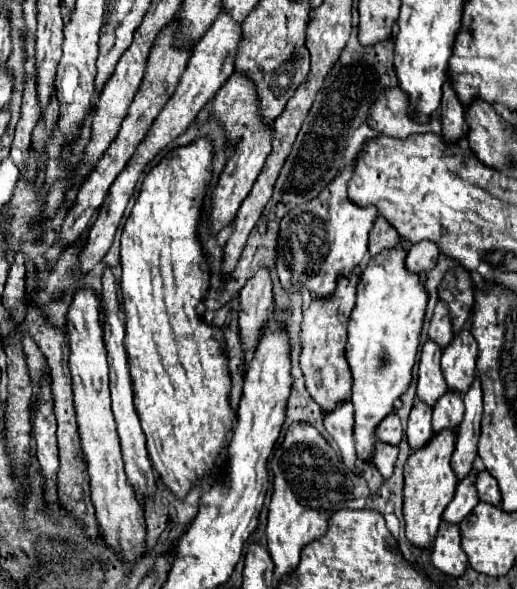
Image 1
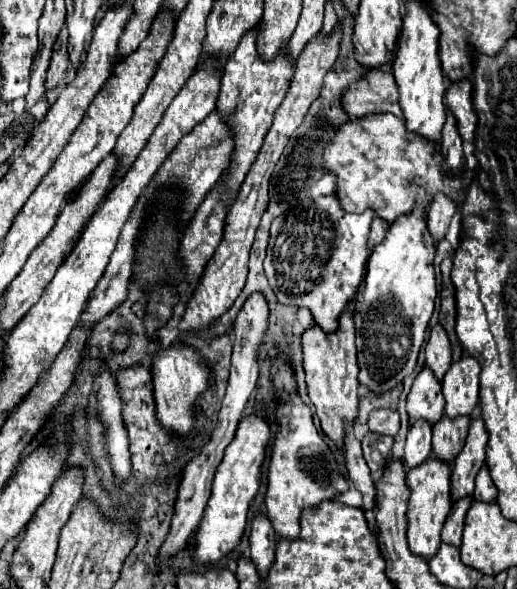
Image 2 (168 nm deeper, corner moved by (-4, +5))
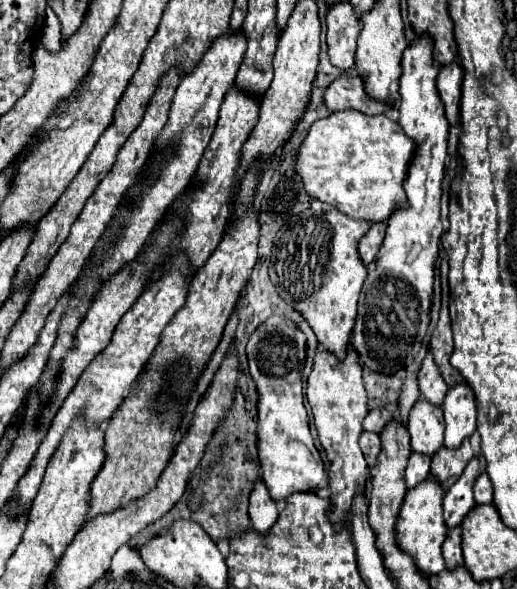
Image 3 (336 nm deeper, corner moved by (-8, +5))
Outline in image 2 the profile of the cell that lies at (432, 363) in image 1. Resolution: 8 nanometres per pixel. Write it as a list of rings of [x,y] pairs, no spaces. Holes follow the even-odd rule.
[[[424,369],[416,377],[416,381],[408,393],[406,411],[408,411],[410,421],[424,419],[430,425],[436,425],[442,419],[442,415],[444,415],[442,385],[428,369]]]

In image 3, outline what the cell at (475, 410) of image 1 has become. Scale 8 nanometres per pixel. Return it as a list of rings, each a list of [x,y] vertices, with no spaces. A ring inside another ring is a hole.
[[[472,457],[472,461],[466,465],[462,477],[446,491],[444,519],[446,519],[448,527],[462,523],[464,515],[476,505],[476,501],[474,501],[476,475],[480,475],[480,459]]]

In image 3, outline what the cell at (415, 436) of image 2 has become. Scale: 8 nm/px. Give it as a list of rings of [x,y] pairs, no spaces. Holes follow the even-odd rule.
[[[412,453],[408,467],[406,467],[406,485],[408,489],[418,485],[420,481],[424,481],[424,477],[428,477],[430,473],[430,457],[424,453]]]

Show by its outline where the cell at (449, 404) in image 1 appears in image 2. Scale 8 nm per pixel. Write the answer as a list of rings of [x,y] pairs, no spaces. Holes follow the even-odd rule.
[[[456,417],[456,419],[440,419],[434,425],[434,437],[432,437],[432,457],[444,463],[452,463],[460,449],[464,447],[466,435],[468,435],[470,419],[468,417]]]

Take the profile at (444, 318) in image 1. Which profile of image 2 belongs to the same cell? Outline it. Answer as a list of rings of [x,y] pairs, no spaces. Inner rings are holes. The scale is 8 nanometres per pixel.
[[[436,325],[430,331],[430,339],[424,349],[424,355],[426,355],[426,367],[436,375],[438,381],[442,381],[444,373],[448,371],[448,365],[452,365],[450,343],[448,343],[448,335],[442,329],[442,325]]]

